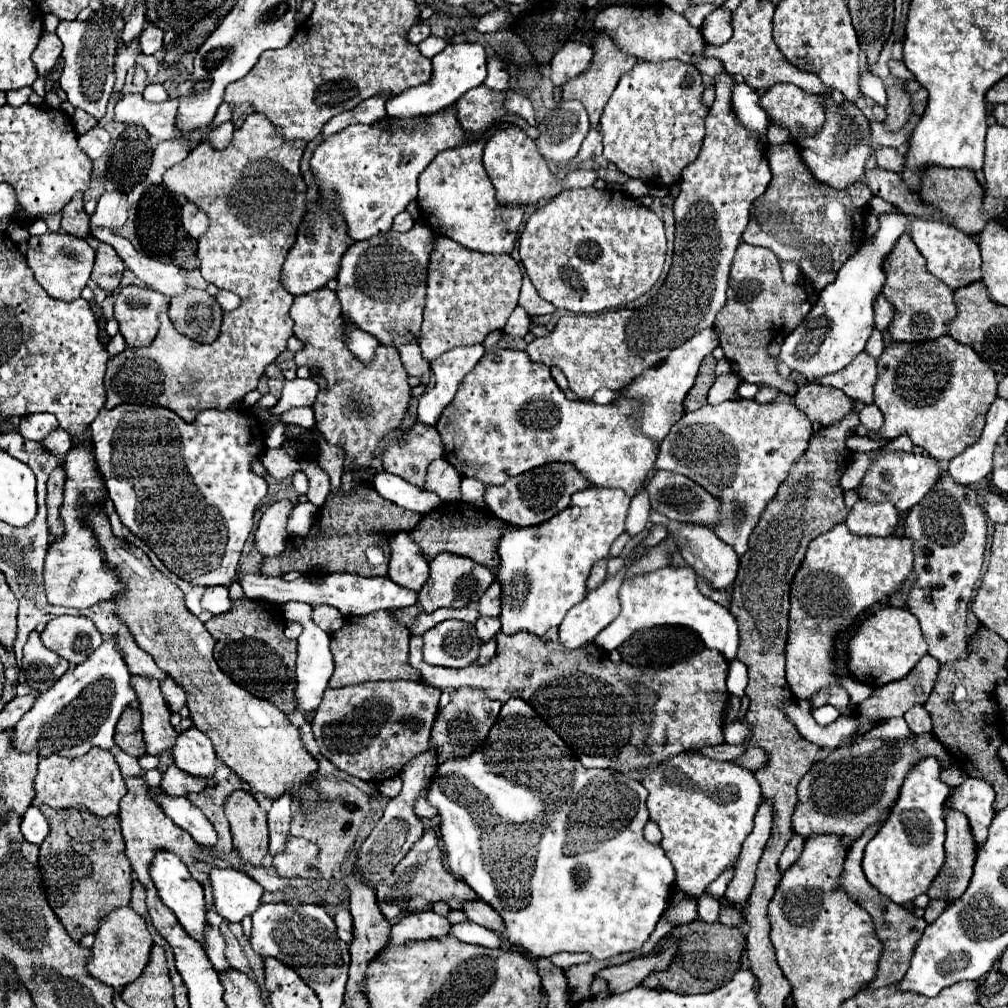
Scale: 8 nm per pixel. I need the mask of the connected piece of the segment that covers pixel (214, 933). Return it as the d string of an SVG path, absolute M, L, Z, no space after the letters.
M206 923L204 943L202 945L204 945L204 951L206 951L206 955L212 961L212 965L214 965L216 971L226 971L230 967L228 961L226 961L226 957L224 957L226 943L224 943L224 937L222 937L222 933L220 933L220 929L216 925Z

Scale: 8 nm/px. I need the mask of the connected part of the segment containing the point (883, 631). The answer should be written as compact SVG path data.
M884 607L866 617L848 641L848 669L858 681L870 687L882 687L886 683L902 679L924 655L926 641L916 617L910 611L896 607Z

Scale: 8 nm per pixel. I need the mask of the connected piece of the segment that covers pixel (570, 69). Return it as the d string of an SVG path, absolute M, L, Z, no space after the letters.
M568 41L566 45L562 45L556 55L550 61L550 69L552 69L552 83L556 87L564 85L568 79L580 75L588 63L592 61L592 49L588 45L576 43L576 41Z

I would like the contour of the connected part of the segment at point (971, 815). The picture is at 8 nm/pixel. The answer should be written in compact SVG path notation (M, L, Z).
M968 777L960 787L952 789L952 795L948 799L952 801L954 809L960 809L968 817L976 845L982 845L986 841L988 825L994 815L994 789L982 779Z

